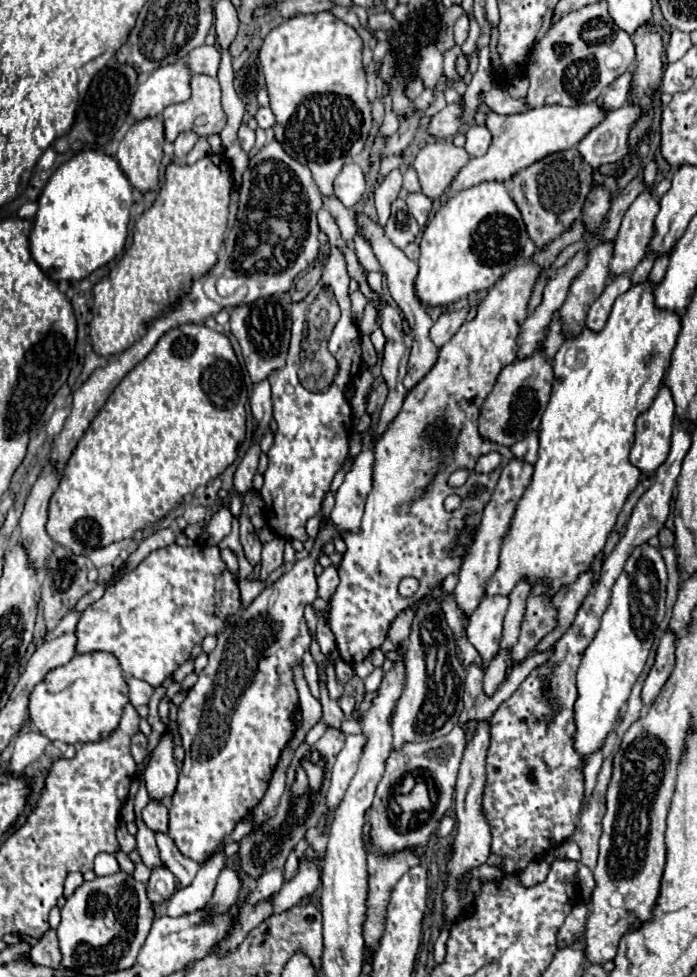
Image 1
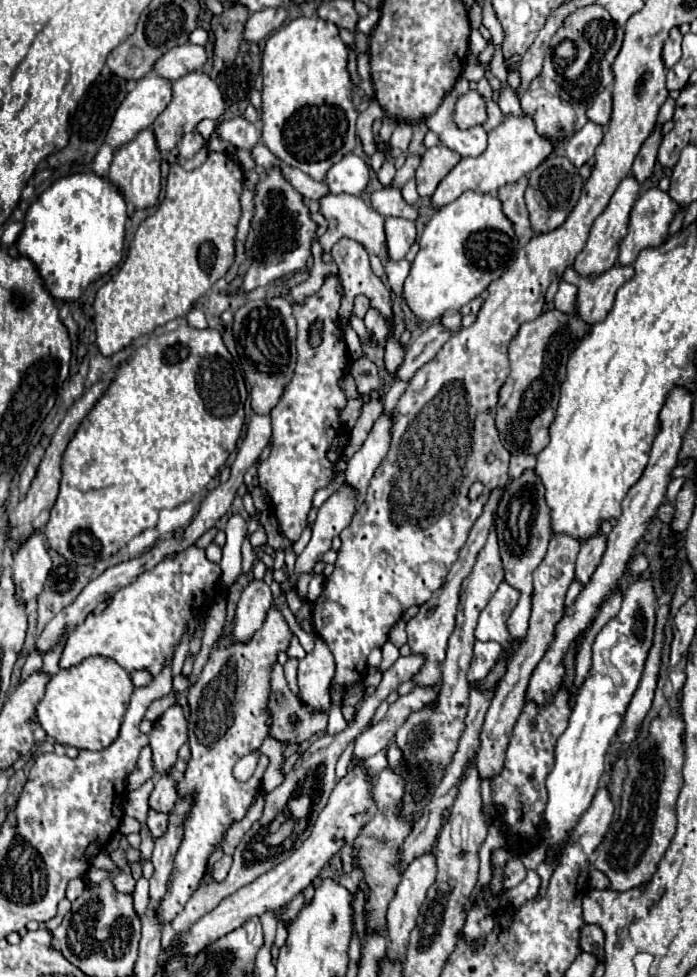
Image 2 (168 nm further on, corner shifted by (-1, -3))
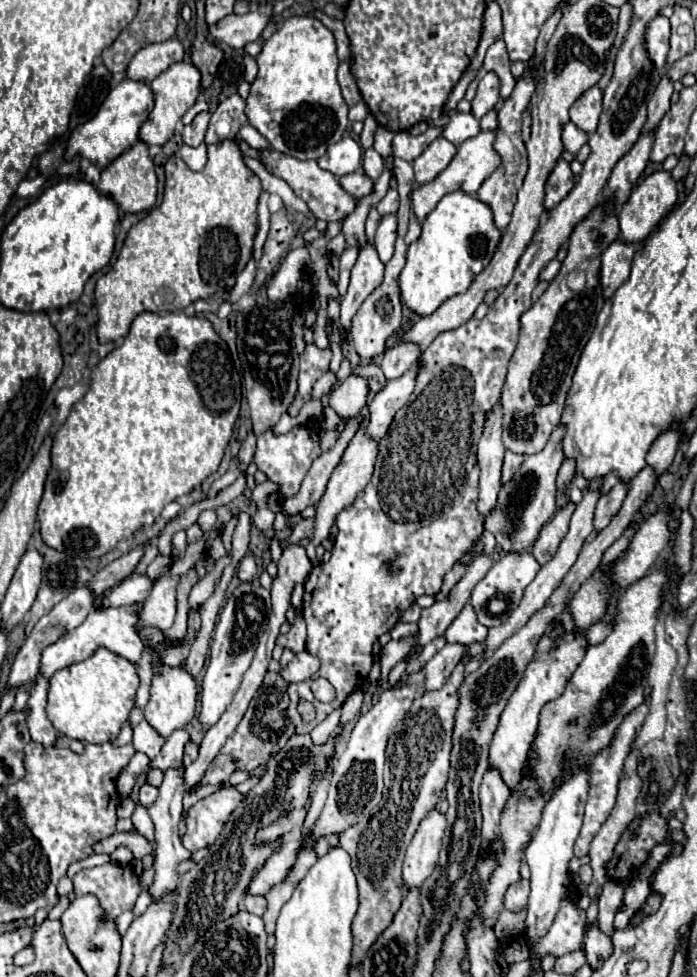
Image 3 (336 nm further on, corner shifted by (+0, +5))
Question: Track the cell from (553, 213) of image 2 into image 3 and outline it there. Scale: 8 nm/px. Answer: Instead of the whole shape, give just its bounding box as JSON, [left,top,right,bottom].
[544,158,576,210]

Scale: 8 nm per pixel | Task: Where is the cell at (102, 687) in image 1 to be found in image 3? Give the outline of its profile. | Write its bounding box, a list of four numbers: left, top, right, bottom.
[46,648,138,744]

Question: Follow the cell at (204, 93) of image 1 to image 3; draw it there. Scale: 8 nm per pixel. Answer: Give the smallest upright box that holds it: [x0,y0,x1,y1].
[140,62,202,146]

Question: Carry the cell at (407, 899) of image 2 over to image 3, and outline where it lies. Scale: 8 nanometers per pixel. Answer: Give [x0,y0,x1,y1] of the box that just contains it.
[402,810,446,892]

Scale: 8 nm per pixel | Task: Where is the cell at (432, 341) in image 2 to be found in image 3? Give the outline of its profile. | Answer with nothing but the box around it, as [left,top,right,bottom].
[380,342,420,380]

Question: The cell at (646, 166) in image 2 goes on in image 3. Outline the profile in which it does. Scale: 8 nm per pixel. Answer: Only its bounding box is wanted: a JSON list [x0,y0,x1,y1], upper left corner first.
[644,76,674,132]

